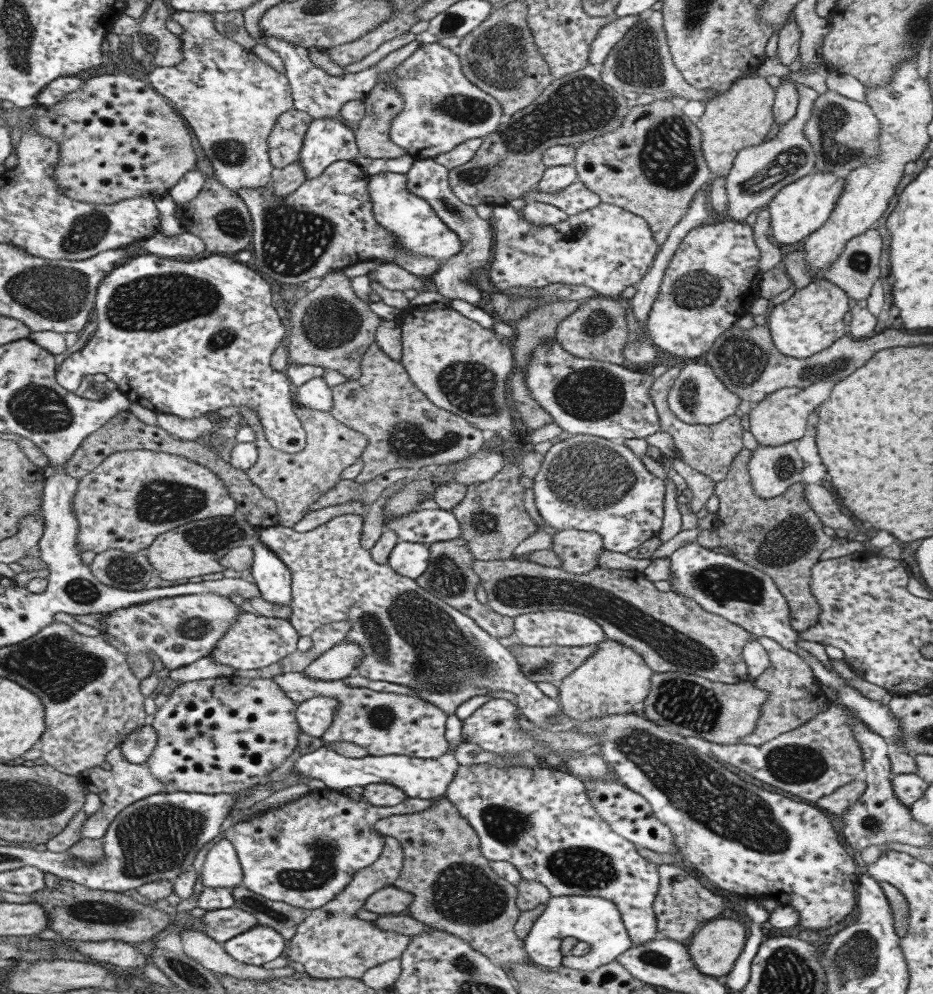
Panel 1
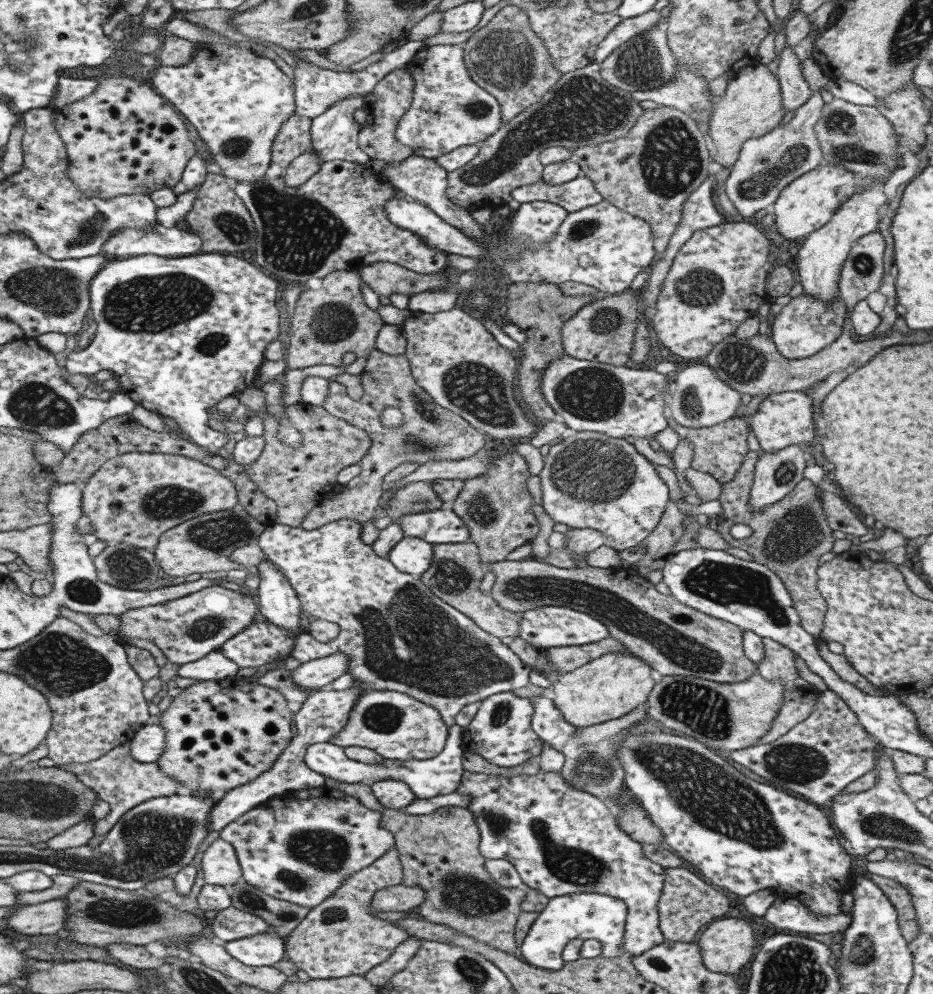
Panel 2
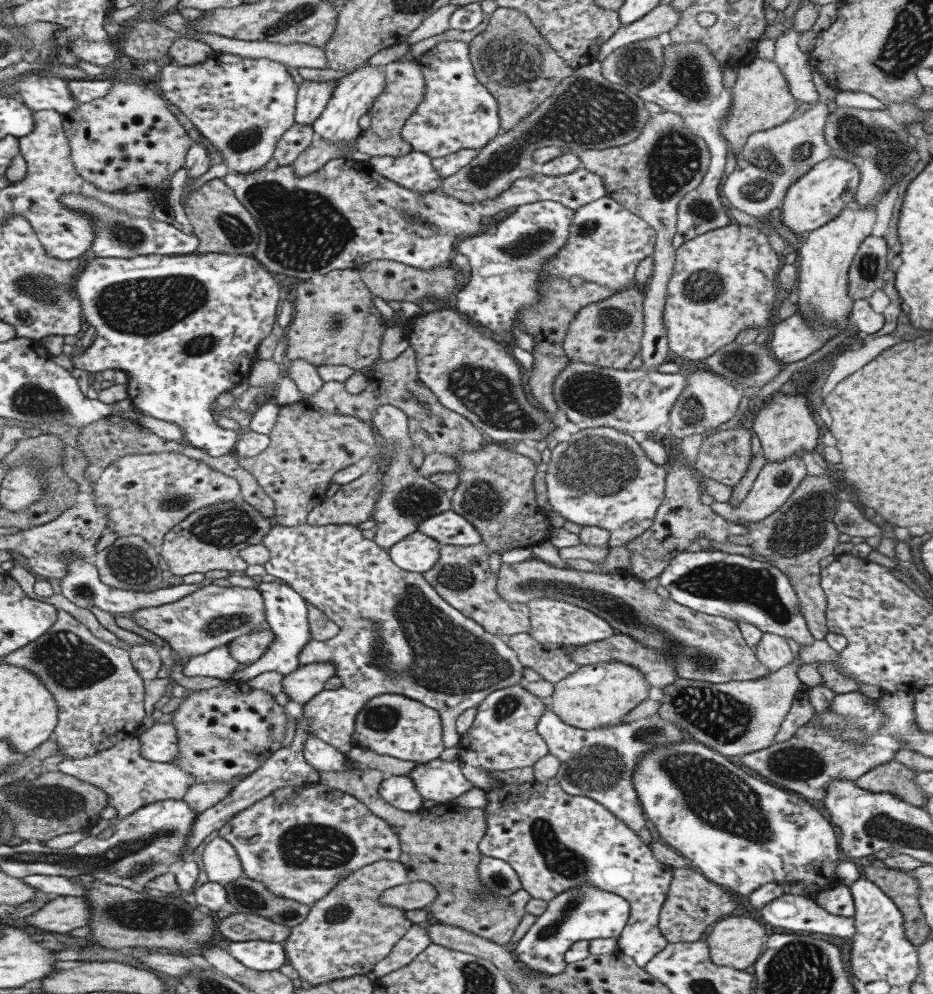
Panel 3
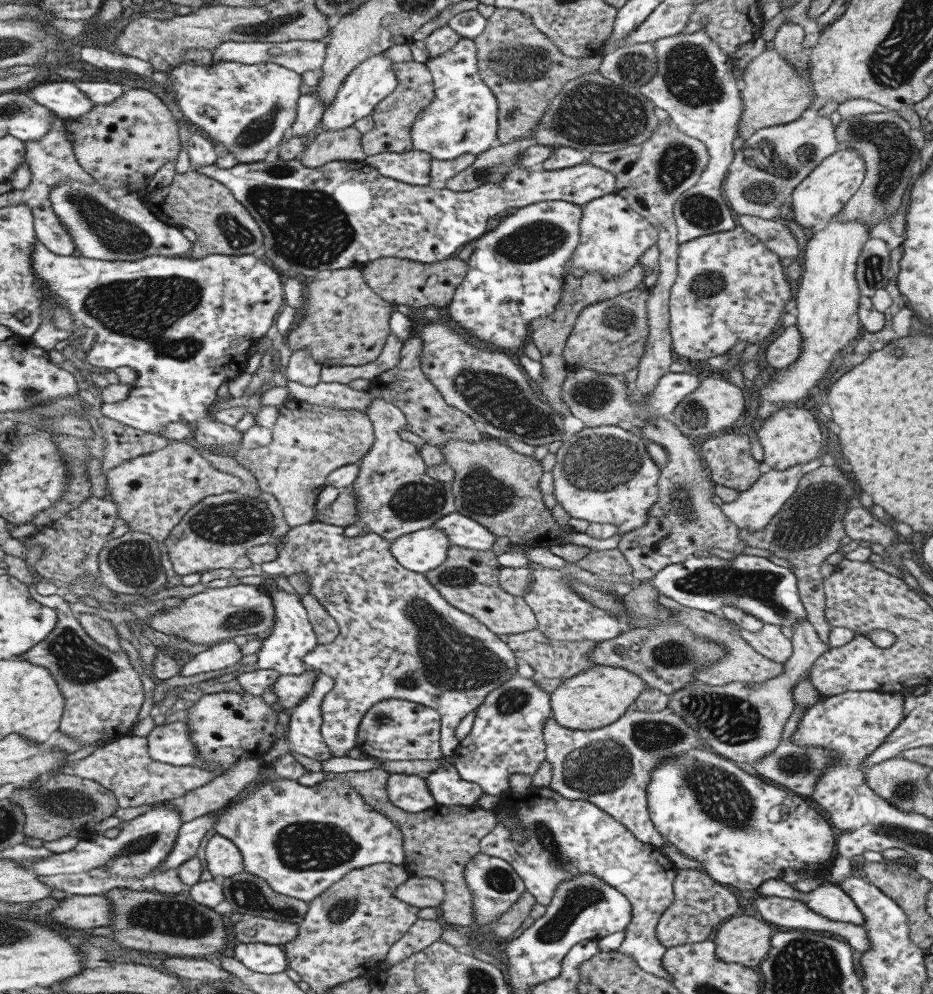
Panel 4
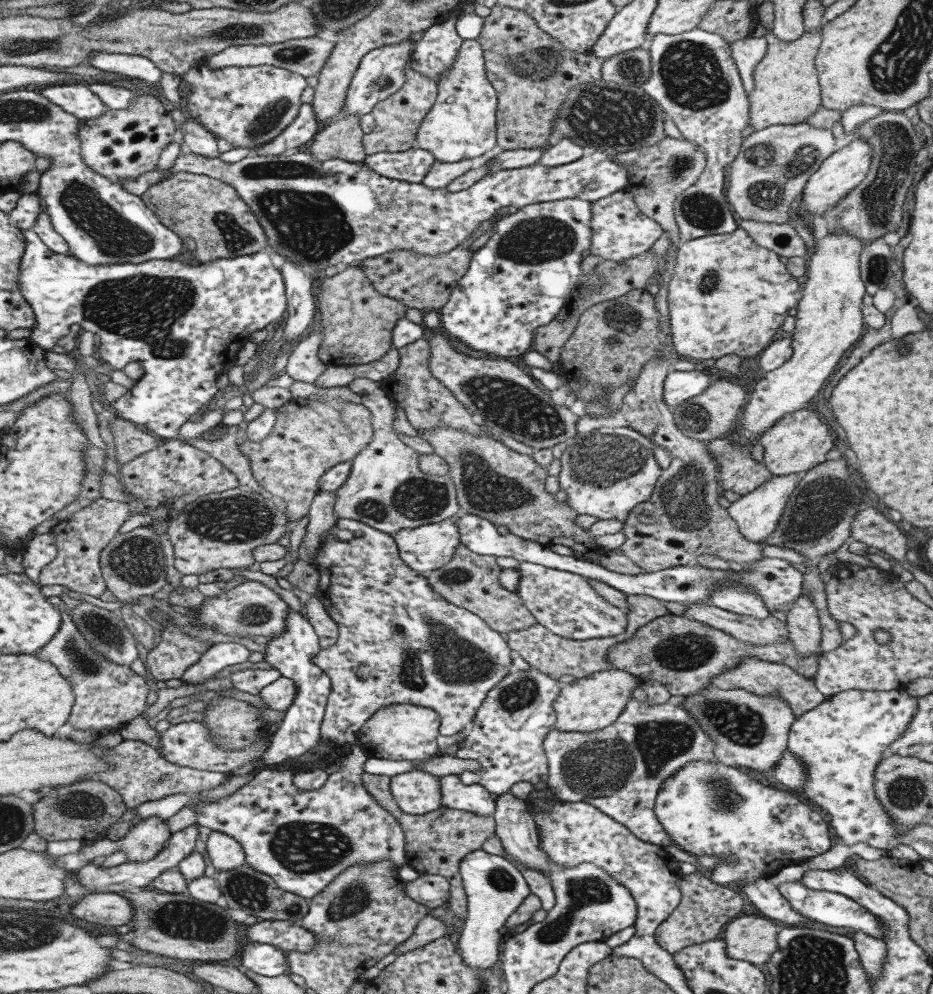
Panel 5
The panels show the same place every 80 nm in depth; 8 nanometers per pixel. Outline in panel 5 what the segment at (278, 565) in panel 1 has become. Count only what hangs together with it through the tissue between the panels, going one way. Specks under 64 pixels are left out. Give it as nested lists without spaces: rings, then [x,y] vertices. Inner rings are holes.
[[[289,608],[287,618],[285,618],[285,632],[279,636],[272,636],[265,646],[265,654],[262,659],[262,662],[267,662],[280,675],[289,678],[296,690],[292,704],[282,712],[281,722],[272,734],[269,748],[260,757],[262,766],[266,768],[272,768],[284,762],[286,758],[299,757],[299,755],[319,747],[321,742],[320,724],[324,715],[326,698],[330,691],[329,678],[310,661],[311,657],[317,656],[319,649],[317,636],[305,616],[301,613],[297,614],[295,610]]]

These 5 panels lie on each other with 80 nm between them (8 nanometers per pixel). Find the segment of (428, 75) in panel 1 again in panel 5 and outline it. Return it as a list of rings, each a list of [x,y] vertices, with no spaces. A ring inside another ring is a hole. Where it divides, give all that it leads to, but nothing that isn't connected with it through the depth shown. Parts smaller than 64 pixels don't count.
[[[477,39],[462,40],[450,67],[438,76],[437,95],[432,107],[422,116],[416,130],[412,149],[424,149],[435,161],[443,163],[461,162],[481,156],[496,145],[496,92],[486,79],[483,51]]]

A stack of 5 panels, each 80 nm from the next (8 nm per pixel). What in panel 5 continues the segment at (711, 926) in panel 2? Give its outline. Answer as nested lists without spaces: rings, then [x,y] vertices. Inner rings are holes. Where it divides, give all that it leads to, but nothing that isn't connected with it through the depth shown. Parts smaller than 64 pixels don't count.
[[[746,912],[731,919],[722,928],[722,941],[725,943],[725,954],[733,960],[746,960],[749,964],[763,967],[773,951],[777,950],[776,934],[779,924],[755,912]]]

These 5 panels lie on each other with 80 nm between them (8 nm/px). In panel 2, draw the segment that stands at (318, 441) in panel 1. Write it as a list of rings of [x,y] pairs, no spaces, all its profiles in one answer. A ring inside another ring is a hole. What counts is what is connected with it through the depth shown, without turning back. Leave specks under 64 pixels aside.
[[[255,386],[245,388],[236,395],[239,404],[245,406],[249,415],[256,415],[263,423],[265,441],[260,455],[251,463],[243,466],[255,486],[276,504],[275,522],[297,528],[302,518],[336,487],[336,474],[346,466],[359,463],[371,444],[367,433],[348,422],[335,418],[321,407],[311,407],[297,402],[285,406],[288,421],[298,430],[301,440],[297,448],[285,446],[278,440],[276,422],[263,409],[263,392]]]

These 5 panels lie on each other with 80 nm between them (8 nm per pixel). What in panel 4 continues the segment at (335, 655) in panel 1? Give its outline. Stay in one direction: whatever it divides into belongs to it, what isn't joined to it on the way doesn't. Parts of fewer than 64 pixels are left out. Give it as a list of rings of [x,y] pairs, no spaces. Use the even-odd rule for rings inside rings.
[[[309,669],[297,676],[280,675],[269,690],[275,693],[276,702],[289,711],[311,692],[315,675],[317,669]]]

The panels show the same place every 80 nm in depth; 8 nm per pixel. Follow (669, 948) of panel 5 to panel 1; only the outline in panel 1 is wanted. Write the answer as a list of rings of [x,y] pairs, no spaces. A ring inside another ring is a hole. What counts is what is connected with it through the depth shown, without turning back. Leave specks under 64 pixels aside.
[[[658,864],[658,889],[652,902],[656,922],[656,932],[663,938],[677,942],[687,942],[697,928],[721,914],[724,899],[707,888],[703,888],[693,876],[679,867]]]

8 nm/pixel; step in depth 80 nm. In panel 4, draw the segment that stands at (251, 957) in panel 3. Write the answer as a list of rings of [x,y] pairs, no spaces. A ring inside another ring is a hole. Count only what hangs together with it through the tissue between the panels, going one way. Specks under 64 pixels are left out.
[[[233,943],[230,955],[245,968],[261,974],[280,973],[287,968],[284,950],[279,945],[267,943]]]

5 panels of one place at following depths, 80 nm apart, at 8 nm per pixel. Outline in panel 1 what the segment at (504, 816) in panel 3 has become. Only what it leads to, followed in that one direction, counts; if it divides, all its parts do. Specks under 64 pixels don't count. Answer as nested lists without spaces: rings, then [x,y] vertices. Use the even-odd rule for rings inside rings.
[[[491,764],[457,765],[443,795],[456,807],[459,816],[462,816],[475,831],[475,834],[478,836],[479,850],[486,859],[490,861],[503,860],[510,862],[519,871],[520,879],[533,880],[537,884],[543,884],[551,897],[599,896],[604,897],[605,900],[611,900],[620,912],[620,917],[630,938],[631,945],[640,945],[659,936],[656,932],[656,922],[654,912],[652,911],[652,902],[655,898],[659,882],[657,864],[643,859],[635,850],[635,845],[632,842],[611,832],[609,825],[595,812],[592,804],[588,801],[588,796],[584,792],[584,787],[579,778],[575,778],[567,774],[567,772],[551,769],[551,767],[541,768],[539,765],[533,768],[525,766],[511,766],[511,768],[503,766],[503,768],[497,768],[497,766],[491,766]]]

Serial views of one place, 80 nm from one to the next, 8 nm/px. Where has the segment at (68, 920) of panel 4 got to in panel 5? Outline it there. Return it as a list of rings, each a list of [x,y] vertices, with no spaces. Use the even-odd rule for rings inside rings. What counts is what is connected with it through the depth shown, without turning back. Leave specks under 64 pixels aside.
[[[88,893],[72,906],[68,914],[75,920],[115,927],[128,924],[132,906],[120,893]]]

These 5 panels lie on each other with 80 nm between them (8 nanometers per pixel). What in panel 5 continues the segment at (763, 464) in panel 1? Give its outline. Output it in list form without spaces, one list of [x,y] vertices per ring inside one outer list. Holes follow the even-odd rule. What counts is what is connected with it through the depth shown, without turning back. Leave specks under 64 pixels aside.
[[[797,473],[785,476],[771,475],[761,487],[754,488],[727,506],[727,514],[736,522],[738,531],[748,541],[759,543],[762,546],[767,545],[764,540],[771,531],[775,530],[781,511],[797,483],[795,478],[797,478]]]

